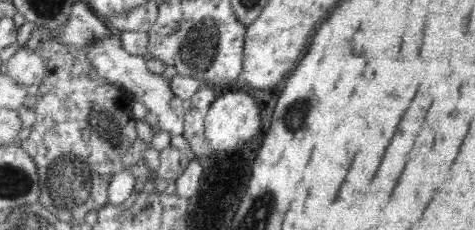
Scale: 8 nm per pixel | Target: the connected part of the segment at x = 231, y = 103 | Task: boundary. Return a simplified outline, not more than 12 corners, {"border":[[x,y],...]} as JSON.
{"border":[[218,90],[204,119],[214,151],[259,129],[257,101]]}

